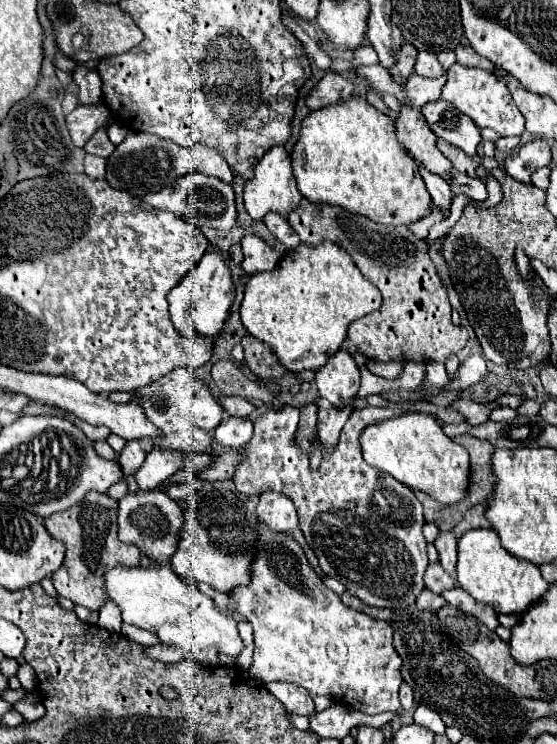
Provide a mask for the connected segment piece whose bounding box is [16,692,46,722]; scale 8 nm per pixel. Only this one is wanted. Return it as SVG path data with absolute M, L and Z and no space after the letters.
M28 692L28 696L24 700L16 702L16 710L24 716L26 722L34 722L34 720L42 718L44 712L46 712L44 706L40 704L40 700L34 700L34 694L32 692Z

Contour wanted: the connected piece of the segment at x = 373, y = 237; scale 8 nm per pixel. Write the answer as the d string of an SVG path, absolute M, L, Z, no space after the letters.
M308 200L300 202L300 208L288 216L290 226L300 236L300 240L308 246L318 246L322 242L332 242L344 248L362 276L366 276L380 292L382 292L382 306L358 320L354 320L348 328L348 338L354 342L356 350L364 354L368 360L376 362L446 362L450 354L458 354L468 344L468 332L464 326L454 326L450 320L452 306L448 302L446 288L436 274L434 262L428 256L428 244L412 234L406 226L382 226L362 218L358 214L350 214L336 206L326 204L312 204Z

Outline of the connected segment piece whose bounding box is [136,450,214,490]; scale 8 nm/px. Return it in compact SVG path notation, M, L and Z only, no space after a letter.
M152 450L146 456L140 470L136 472L136 482L140 490L154 490L178 470L190 464L196 466L198 470L204 470L212 460L214 458L206 458L206 454L174 454L174 452Z

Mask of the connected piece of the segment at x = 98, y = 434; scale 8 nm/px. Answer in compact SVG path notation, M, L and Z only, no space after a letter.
M68 416L68 420L72 420L74 424L78 424L90 440L105 440L110 434L110 429L105 426L92 426L90 424L86 424L86 422L78 420L76 416Z

